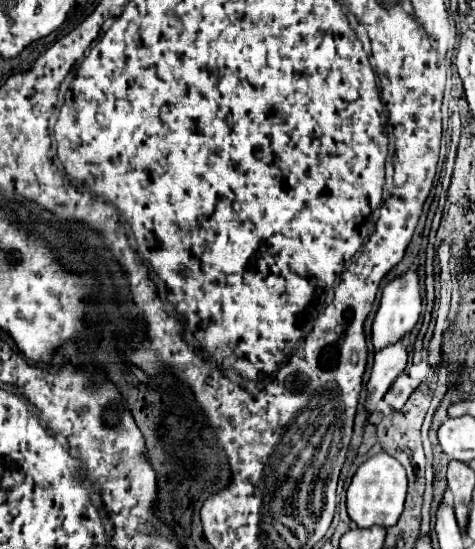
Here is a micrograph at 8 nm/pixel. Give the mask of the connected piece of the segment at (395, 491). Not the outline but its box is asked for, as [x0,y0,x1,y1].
[346,452,406,528]

